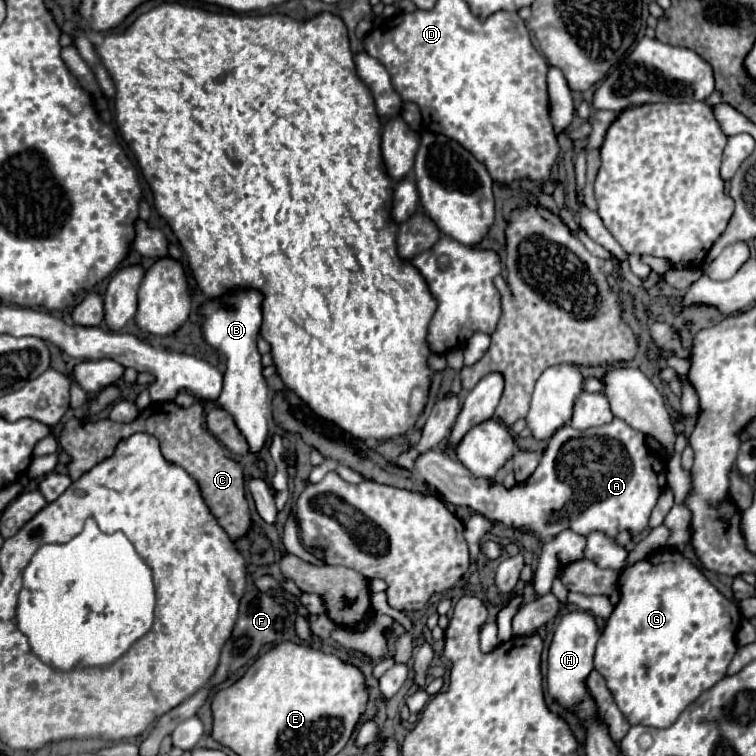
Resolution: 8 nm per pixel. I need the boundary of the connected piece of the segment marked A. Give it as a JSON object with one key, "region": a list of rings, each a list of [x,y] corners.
{"region":[[[613,419],[607,425],[591,427],[585,431],[571,429],[569,425],[561,427],[561,431],[557,431],[549,439],[549,445],[543,449],[541,463],[537,465],[533,475],[527,477],[523,483],[513,485],[511,489],[497,481],[485,483],[485,479],[473,477],[473,473],[457,457],[449,457],[439,449],[421,455],[415,463],[415,473],[423,477],[423,481],[427,481],[431,487],[435,487],[447,503],[465,505],[475,513],[485,515],[489,521],[501,521],[503,525],[517,531],[533,531],[541,539],[549,539],[563,529],[573,529],[581,535],[603,531],[609,537],[615,537],[619,531],[629,529],[633,535],[639,535],[649,525],[649,517],[657,503],[657,497],[667,485],[667,465],[647,449],[645,433],[631,429],[627,423],[621,423],[621,419]]]}

